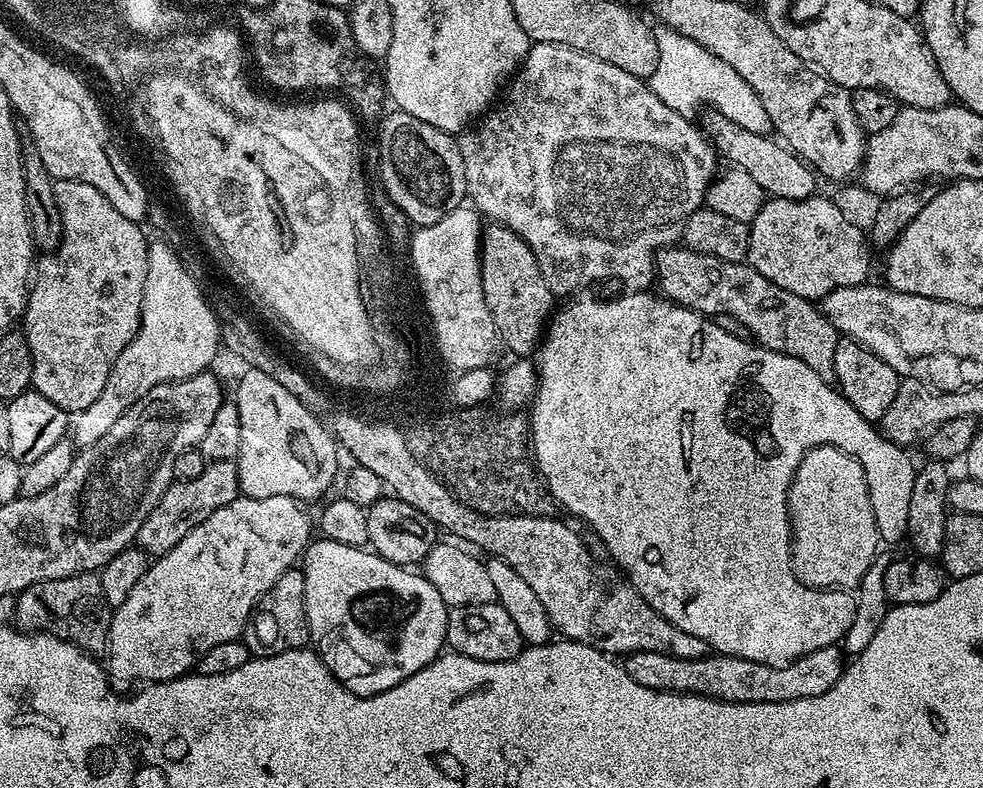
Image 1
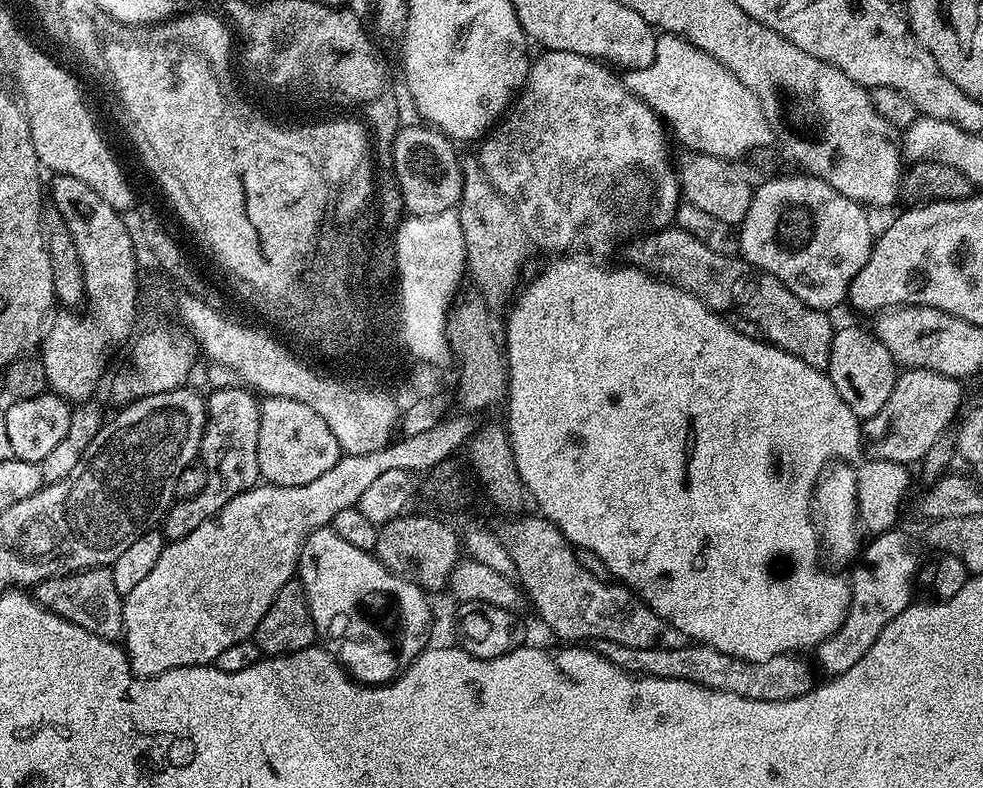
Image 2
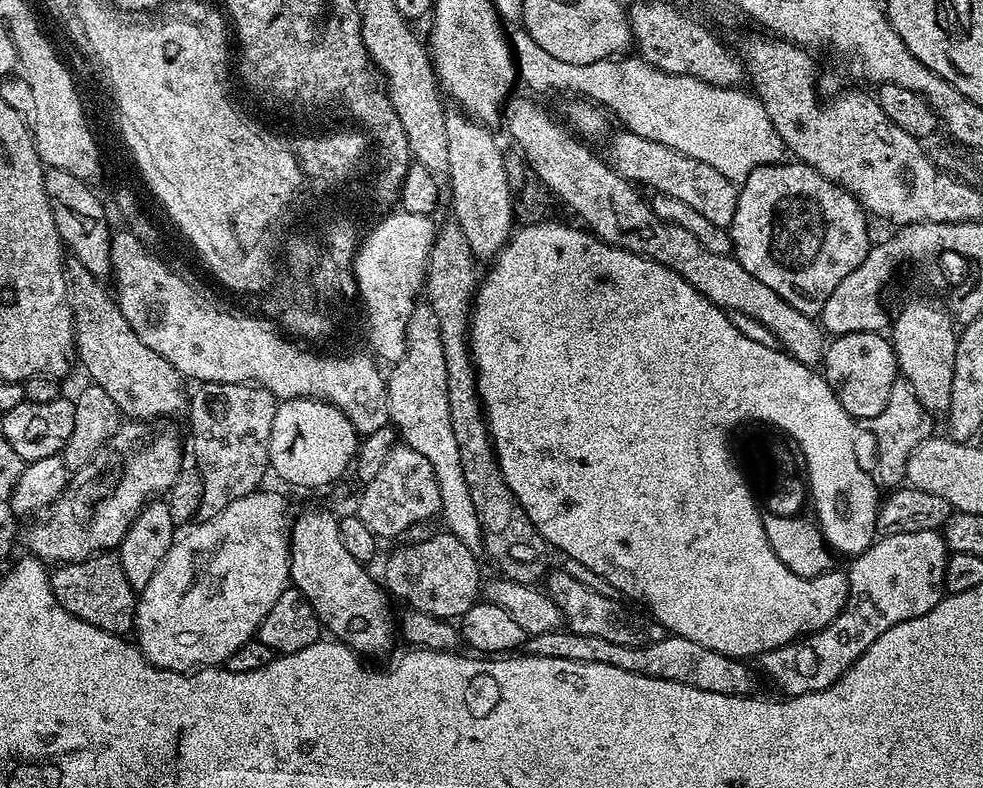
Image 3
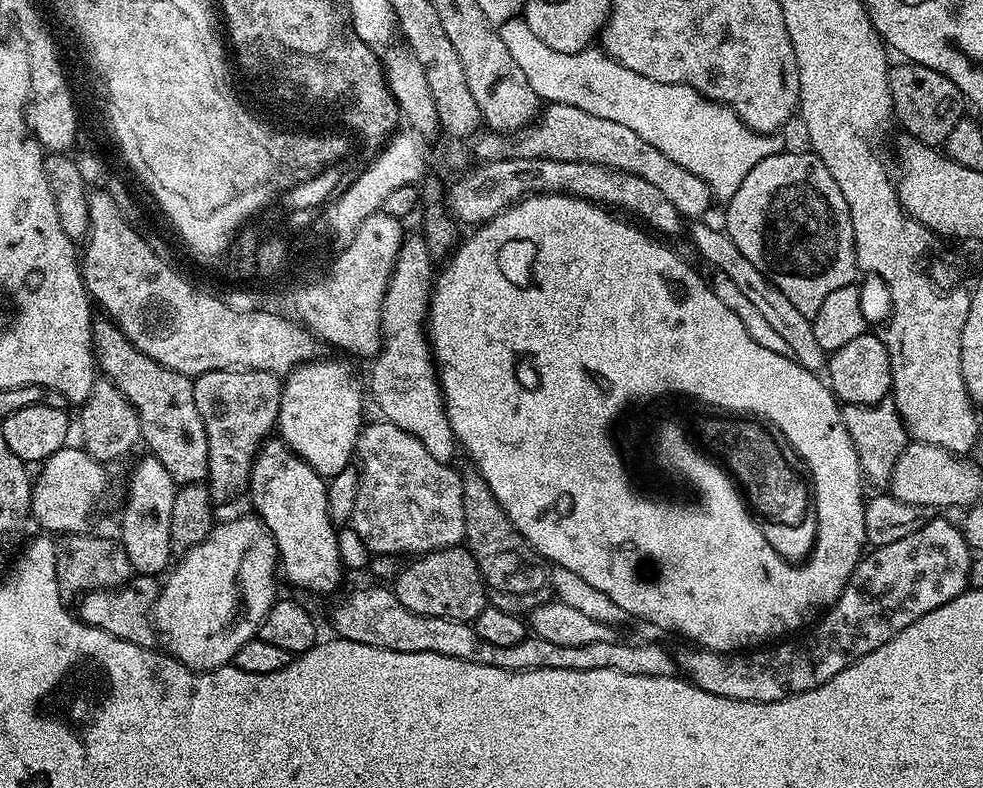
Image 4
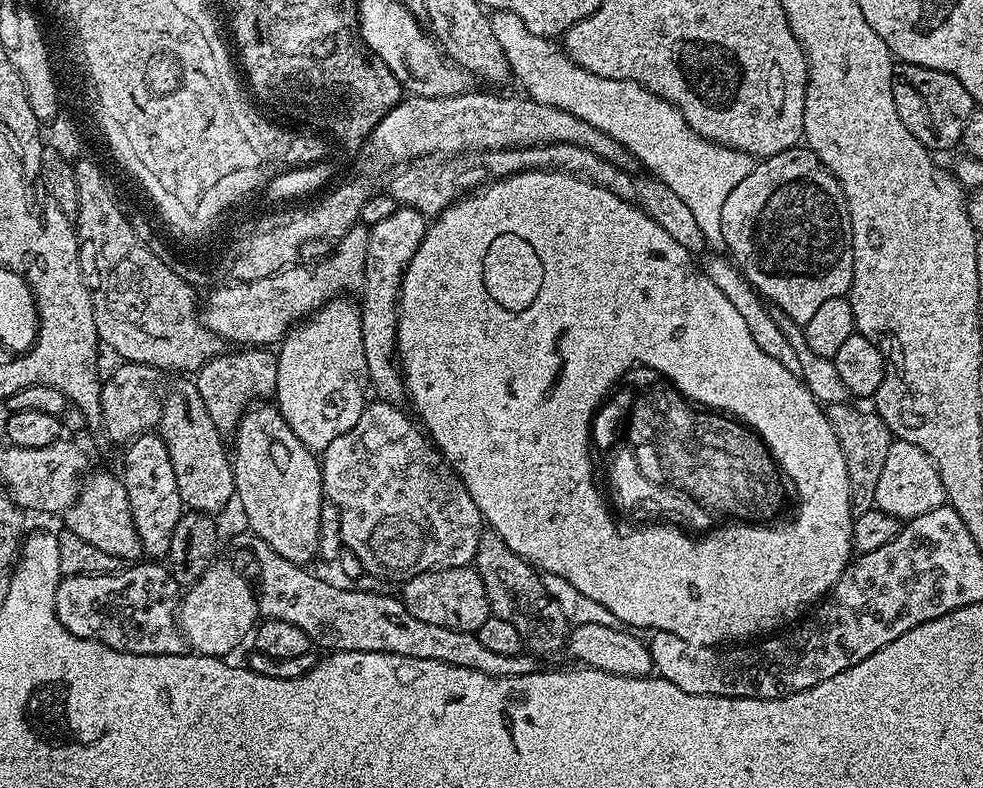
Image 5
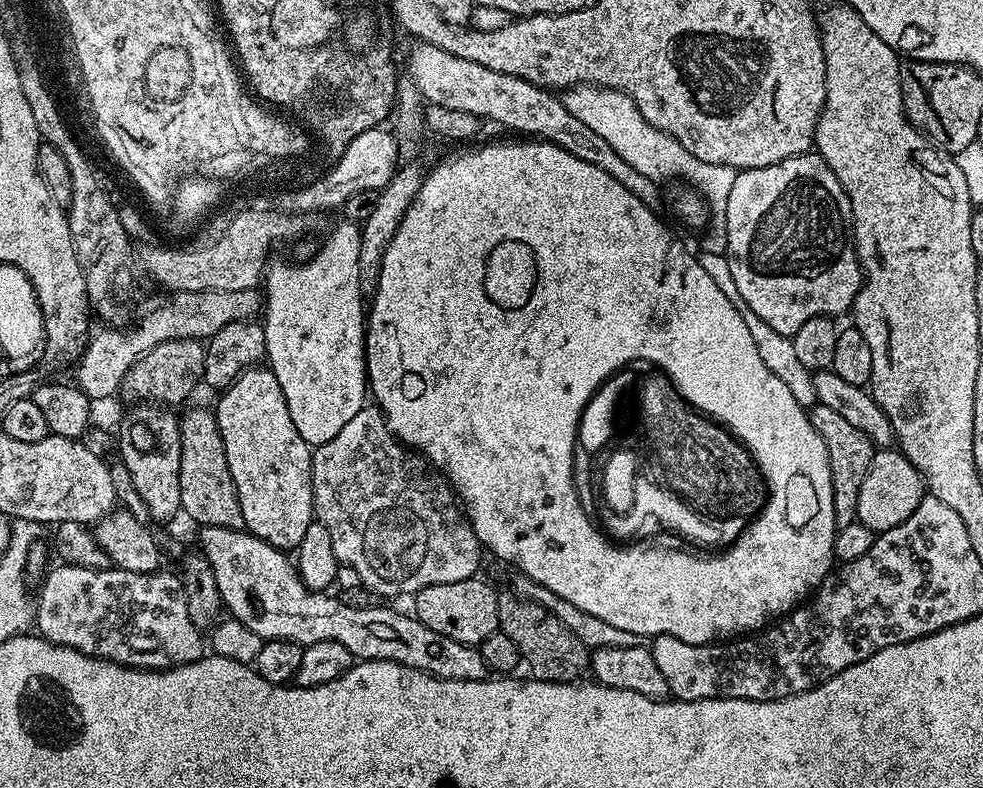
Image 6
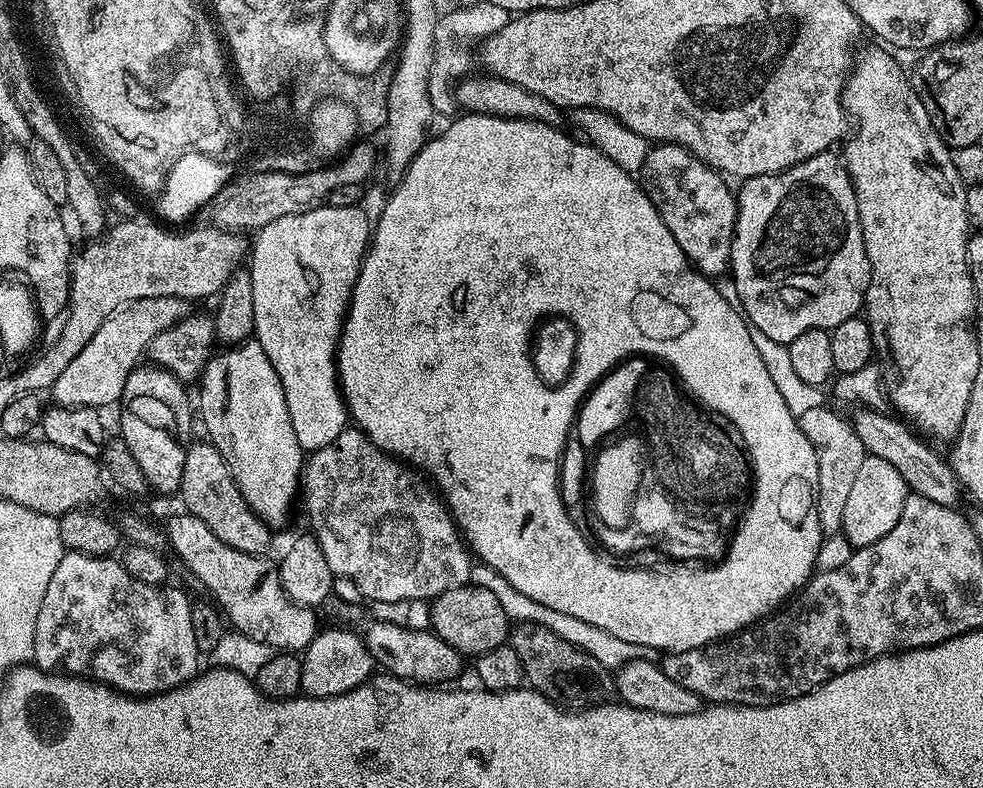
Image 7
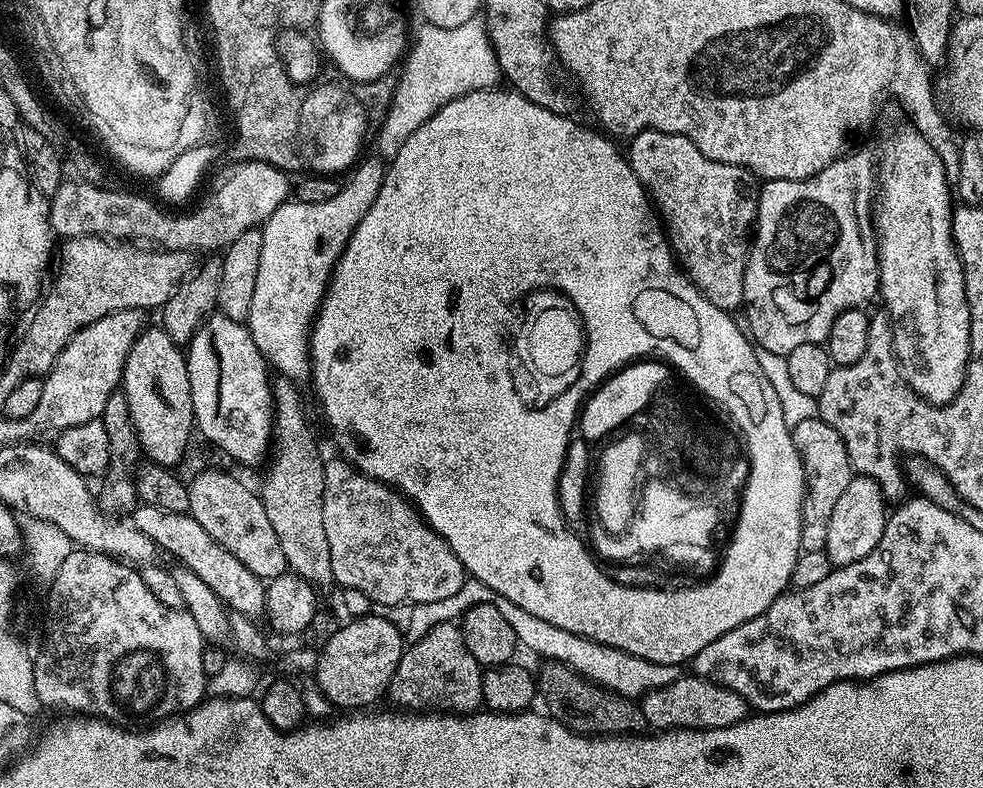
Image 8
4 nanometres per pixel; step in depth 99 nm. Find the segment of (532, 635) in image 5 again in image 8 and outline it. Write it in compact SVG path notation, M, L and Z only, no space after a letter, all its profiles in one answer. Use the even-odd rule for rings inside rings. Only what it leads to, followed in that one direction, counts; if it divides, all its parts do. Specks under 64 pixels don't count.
M548 662L538 672L538 696L547 715L567 726L570 732L579 732L582 736L631 736L640 734L649 727L646 714L642 714L635 699L606 690L600 684L593 684L579 676L572 668L564 664Z

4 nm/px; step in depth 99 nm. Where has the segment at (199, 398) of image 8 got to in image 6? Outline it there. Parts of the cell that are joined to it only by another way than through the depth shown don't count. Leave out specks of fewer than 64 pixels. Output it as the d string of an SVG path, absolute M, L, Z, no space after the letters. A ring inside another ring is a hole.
M253 366L244 369L238 379L233 384L229 384L227 388L219 393L220 401L214 405L216 414L216 425L222 434L222 442L224 443L224 453L226 454L226 462L230 474L234 478L234 486L238 494L238 502L242 506L242 518L244 519L244 528L251 532L252 535L265 540L270 546L281 550L295 550L302 542L302 538L306 538L306 526L314 523L314 513L312 511L312 454L313 449L302 438L302 434L298 434L298 429L294 426L294 422L290 422L290 410L286 410L286 398L282 394L282 386L278 386L278 378L274 378L272 369L267 366Z

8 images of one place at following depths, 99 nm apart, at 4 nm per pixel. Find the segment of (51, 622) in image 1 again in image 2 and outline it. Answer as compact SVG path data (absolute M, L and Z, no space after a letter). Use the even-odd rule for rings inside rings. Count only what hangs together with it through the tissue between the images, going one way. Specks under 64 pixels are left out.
M111 567L85 568L68 576L51 577L35 585L36 601L46 610L98 634L98 638L119 641L124 635L124 597L114 590Z

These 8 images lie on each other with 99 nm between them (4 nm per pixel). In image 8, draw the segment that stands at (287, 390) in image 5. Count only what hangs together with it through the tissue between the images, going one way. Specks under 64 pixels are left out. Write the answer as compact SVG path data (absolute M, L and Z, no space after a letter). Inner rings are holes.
M372 158L364 165L357 167L352 177L343 181L340 193L330 202L314 202L301 204L289 202L278 206L274 214L262 226L262 250L258 258L258 279L254 286L254 294L250 298L250 314L246 321L248 333L254 338L254 346L264 353L265 360L279 375L293 382L307 381L312 371L310 359L310 337L312 323L320 311L320 304L324 301L328 291L328 282L332 278L332 271L344 253L352 231L366 218L366 210L374 206L374 198L378 198L378 190L382 190L382 182L386 171L385 165L379 159Z

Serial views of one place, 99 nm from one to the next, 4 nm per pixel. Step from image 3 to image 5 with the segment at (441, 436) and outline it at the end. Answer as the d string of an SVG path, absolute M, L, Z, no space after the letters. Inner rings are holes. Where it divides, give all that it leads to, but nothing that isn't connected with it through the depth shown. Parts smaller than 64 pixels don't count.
M400 206L390 218L371 225L367 229L368 246L364 255L364 298L359 303L362 346L366 354L368 379L381 401L399 405L406 396L401 365L398 363L398 341L396 339L396 314L400 307L400 283L408 268L414 250L422 242L429 221L411 206Z

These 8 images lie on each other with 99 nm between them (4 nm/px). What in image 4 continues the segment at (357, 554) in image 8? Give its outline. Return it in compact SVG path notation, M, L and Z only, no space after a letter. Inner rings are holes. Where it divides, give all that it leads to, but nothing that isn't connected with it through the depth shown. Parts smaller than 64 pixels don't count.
M377 419L377 424L372 424L363 429L360 433L358 441L358 471L360 474L360 485L358 486L358 494L354 502L354 510L352 511L352 519L350 527L358 534L358 538L362 538L362 542L366 542L369 553L380 556L396 556L399 552L412 552L411 554L423 554L425 552L433 552L439 548L455 548L464 544L464 531L466 530L466 518L464 517L464 507L462 506L462 476L458 471L448 468L447 463L441 462L438 458L434 458L434 454L430 454L430 450L426 450L426 446L422 446L422 442L418 442L418 438L414 438L414 434L406 434L406 430L402 430L398 426L394 426L388 420Z

